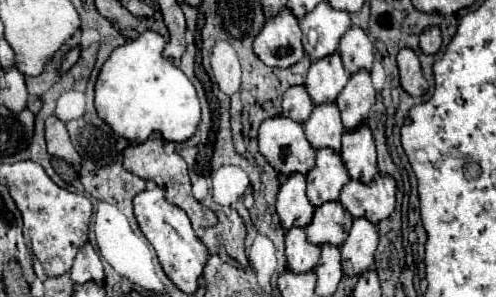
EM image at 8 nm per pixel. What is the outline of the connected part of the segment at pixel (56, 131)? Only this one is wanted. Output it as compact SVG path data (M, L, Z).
M50 116L46 120L46 146L48 146L48 154L58 156L58 158L64 158L66 162L70 162L76 168L80 166L82 158L74 150L66 126L56 116Z

